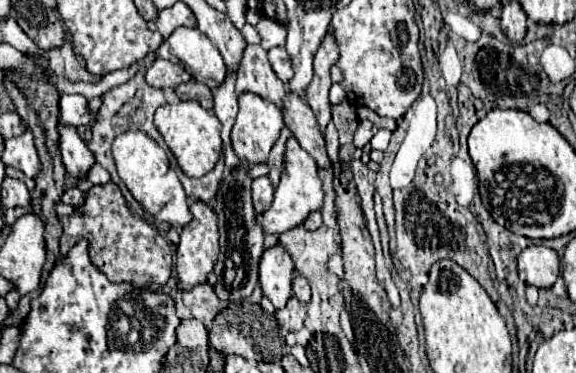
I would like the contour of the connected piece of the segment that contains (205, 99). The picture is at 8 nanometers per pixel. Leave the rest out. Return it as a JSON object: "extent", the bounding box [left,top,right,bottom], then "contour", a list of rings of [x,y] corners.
{"extent":[176,80,212,110],"contour":[[[190,80],[190,82],[184,82],[180,86],[176,86],[176,94],[180,100],[196,100],[200,102],[200,106],[204,106],[206,110],[212,108],[212,90],[202,84],[202,82],[196,82],[196,80]]]}

